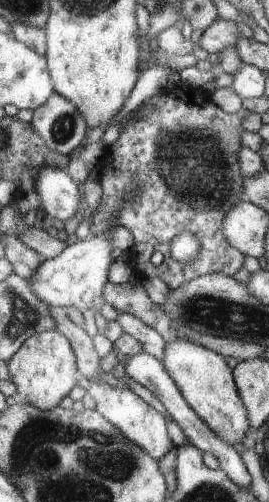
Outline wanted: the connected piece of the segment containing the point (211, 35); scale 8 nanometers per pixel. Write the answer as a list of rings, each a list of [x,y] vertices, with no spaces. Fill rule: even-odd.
[[[218,18],[203,32],[200,38],[201,48],[207,53],[222,52],[227,46],[236,49],[240,36],[240,28],[234,21]]]

